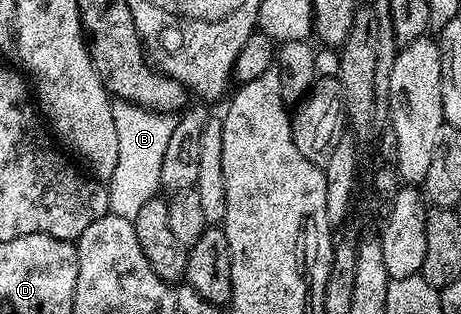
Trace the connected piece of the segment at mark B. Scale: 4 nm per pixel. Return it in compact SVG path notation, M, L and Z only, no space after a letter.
M113 101L115 131L119 131L119 164L107 182L109 190L109 212L119 215L119 219L133 221L139 215L139 207L147 199L158 196L161 189L163 154L167 151L167 142L171 140L171 131L175 131L177 117L172 113L156 113L129 101Z

